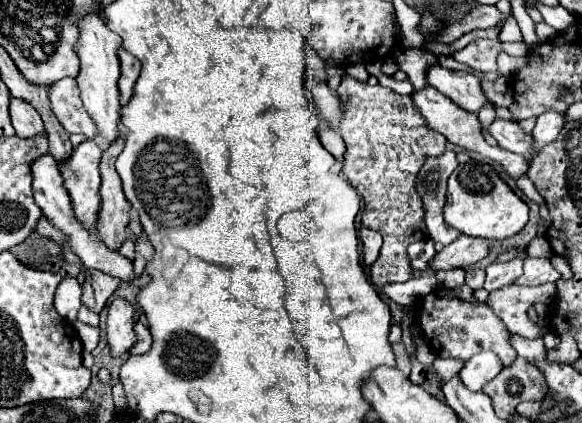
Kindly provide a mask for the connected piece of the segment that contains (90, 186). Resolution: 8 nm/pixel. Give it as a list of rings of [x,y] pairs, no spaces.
[[[85,140],[83,144],[75,146],[73,158],[65,162],[65,166],[59,166],[65,188],[69,190],[73,210],[79,218],[79,222],[85,224],[85,228],[93,228],[93,222],[97,222],[97,190],[99,190],[99,158],[101,148],[95,144],[95,140]]]

